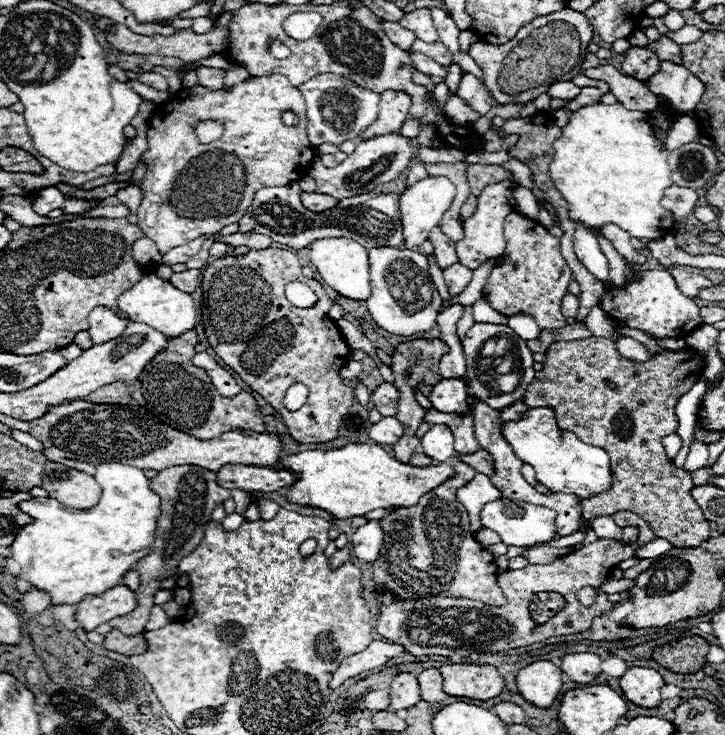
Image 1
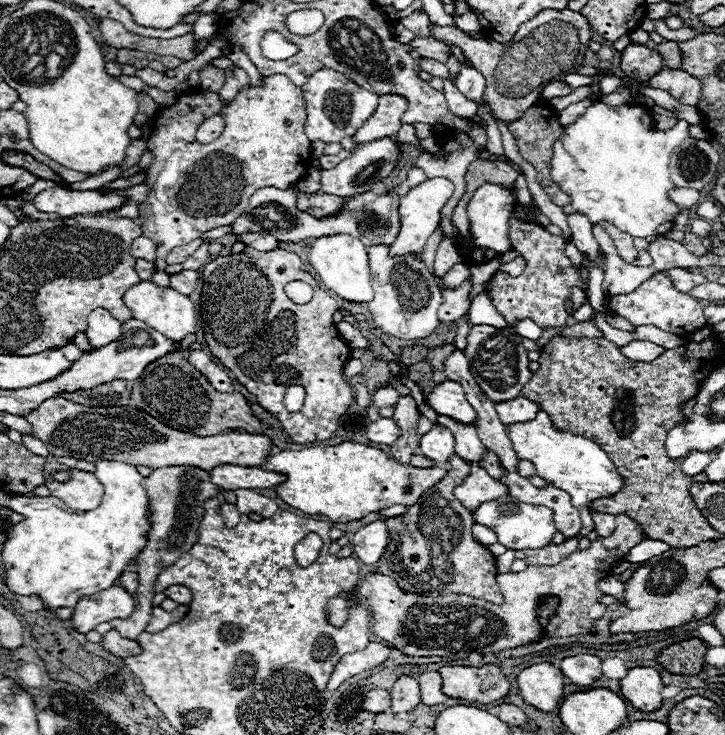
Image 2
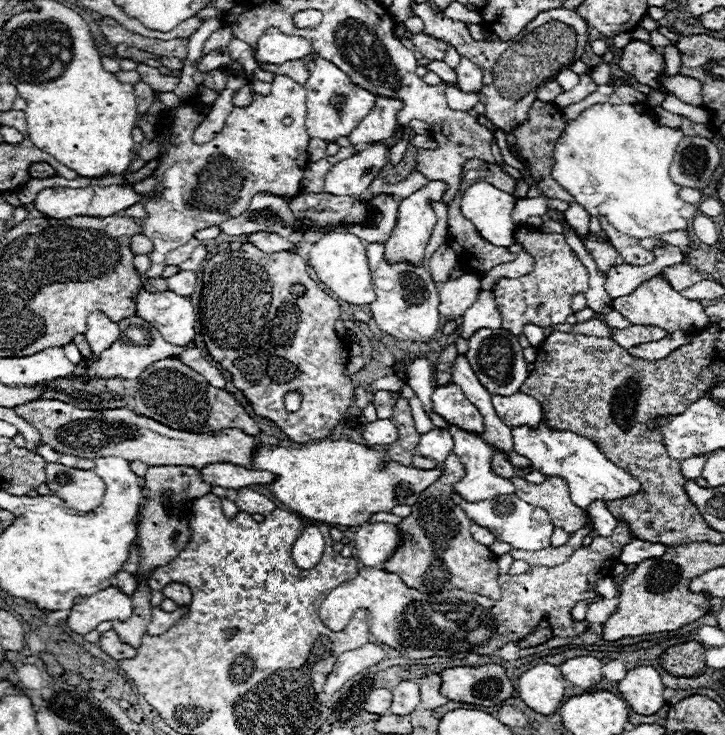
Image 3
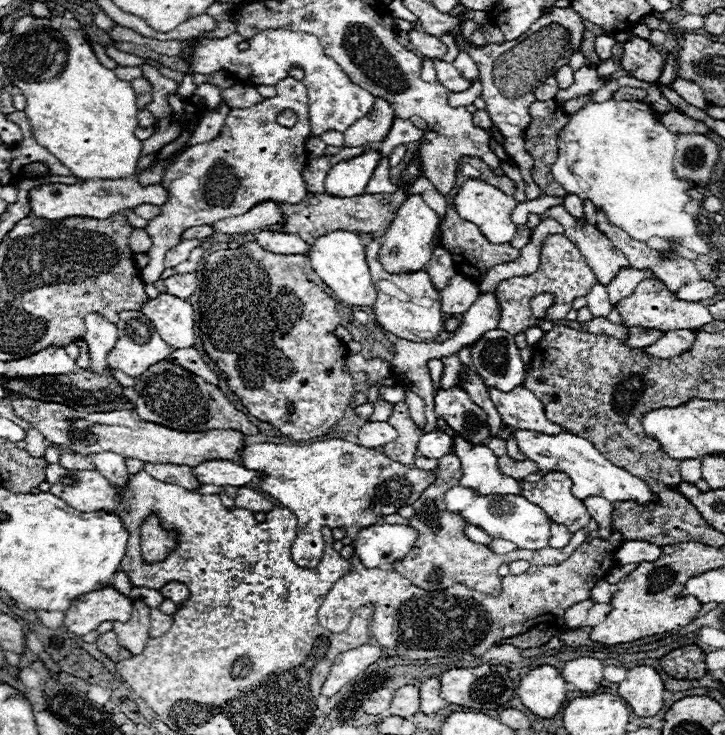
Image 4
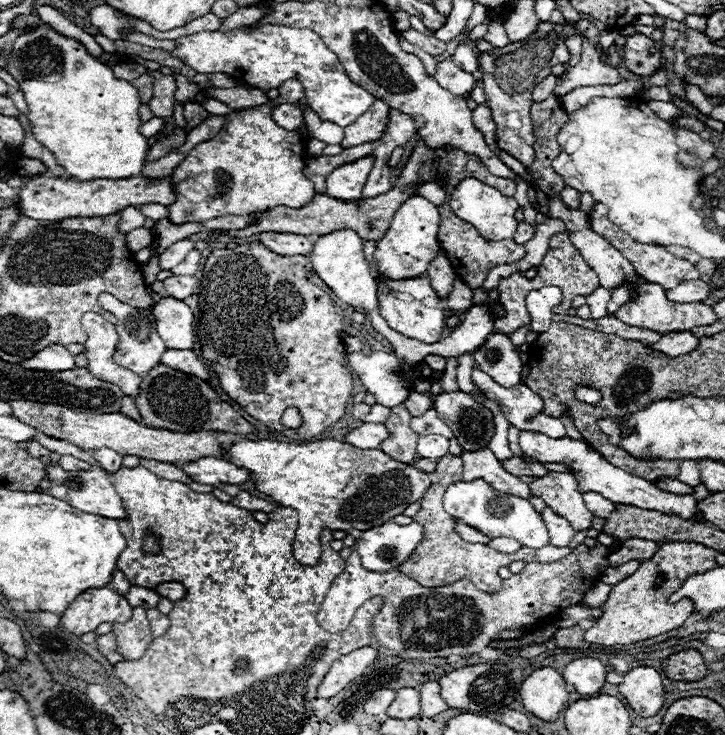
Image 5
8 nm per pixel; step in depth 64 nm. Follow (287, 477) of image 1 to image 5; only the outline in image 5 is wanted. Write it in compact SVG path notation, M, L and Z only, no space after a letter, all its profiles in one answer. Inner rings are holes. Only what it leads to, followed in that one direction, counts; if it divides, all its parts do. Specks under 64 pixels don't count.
M202 458L190 464L182 466L184 472L188 472L188 476L194 482L200 484L242 484L250 480L250 472L244 468L238 468L232 462L226 462L224 458Z

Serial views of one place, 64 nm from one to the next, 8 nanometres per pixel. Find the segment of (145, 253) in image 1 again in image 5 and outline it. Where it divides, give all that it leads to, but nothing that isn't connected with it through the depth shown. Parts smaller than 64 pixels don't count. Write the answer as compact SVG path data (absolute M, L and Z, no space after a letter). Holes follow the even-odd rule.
M138 228L138 230L132 230L128 234L128 248L132 252L138 252L138 250L144 250L150 246L150 230L148 228Z

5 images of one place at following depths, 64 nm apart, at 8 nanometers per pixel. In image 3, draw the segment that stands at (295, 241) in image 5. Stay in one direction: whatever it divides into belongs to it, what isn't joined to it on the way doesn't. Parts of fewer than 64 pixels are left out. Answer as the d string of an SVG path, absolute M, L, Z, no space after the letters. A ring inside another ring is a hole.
M254 232L248 236L248 242L264 252L282 252L282 250L290 250L294 246L292 242L288 242L286 238L274 234L274 232Z

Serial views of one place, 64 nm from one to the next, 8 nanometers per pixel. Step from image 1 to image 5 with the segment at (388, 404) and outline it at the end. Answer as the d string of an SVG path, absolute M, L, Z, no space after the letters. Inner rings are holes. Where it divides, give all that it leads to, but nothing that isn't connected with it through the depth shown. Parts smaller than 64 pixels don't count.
M374 404L372 410L370 410L370 414L366 414L366 416L362 418L362 422L380 422L380 424L384 424L384 422L388 420L388 416L390 416L390 410L388 410L386 406Z

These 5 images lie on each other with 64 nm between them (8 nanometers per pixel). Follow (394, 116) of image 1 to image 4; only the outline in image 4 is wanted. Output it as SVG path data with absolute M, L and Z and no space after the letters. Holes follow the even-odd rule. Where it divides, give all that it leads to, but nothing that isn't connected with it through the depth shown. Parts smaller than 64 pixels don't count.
M376 98L372 112L368 112L368 116L360 118L352 128L344 132L344 142L346 144L382 142L388 136L392 122L394 122L394 110L390 102L384 98Z

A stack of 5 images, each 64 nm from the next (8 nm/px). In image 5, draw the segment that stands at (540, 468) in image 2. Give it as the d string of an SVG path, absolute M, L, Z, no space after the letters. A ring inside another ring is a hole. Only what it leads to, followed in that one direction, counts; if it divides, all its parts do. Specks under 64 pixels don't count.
M522 430L518 436L520 448L526 456L538 460L540 464L564 464L572 474L576 474L578 484L580 484L580 494L584 492L600 492L600 496L612 500L614 504L630 504L630 506L638 506L638 508L648 508L648 510L660 510L660 512L676 512L682 518L690 518L692 514L696 514L698 518L700 512L696 510L696 500L694 496L680 496L680 494L672 494L672 492L664 492L660 488L656 488L654 484L646 482L644 478L632 476L626 470L610 464L606 458L602 458L588 442L584 440L572 440L568 436L564 438L550 438L546 434L540 432L528 432Z

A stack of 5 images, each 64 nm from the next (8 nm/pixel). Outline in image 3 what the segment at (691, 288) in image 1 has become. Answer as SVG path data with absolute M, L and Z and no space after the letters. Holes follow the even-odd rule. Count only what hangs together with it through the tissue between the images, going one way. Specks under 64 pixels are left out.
M686 262L686 264L678 264L678 266L668 266L662 270L664 278L670 282L672 288L676 288L678 292L682 292L684 288L690 288L692 284L704 280L698 272L694 272L694 268Z

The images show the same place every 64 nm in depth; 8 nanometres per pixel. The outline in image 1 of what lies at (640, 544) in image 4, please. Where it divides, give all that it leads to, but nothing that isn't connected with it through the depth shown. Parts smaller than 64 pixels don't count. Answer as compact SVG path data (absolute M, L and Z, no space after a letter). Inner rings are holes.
M656 538L654 542L650 542L650 544L646 544L644 548L640 548L640 550L636 552L636 556L638 556L638 558L656 558L656 556L668 552L670 548L672 548L672 544L670 544L668 540Z

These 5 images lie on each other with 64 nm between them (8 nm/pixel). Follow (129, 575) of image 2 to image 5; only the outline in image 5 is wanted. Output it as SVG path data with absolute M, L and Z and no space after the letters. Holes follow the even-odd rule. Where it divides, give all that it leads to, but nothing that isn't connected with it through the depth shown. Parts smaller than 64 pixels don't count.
M116 570L114 574L112 574L112 582L110 582L110 586L118 592L118 594L126 594L128 590L130 590L130 582L128 582L128 578L120 572L120 570Z

